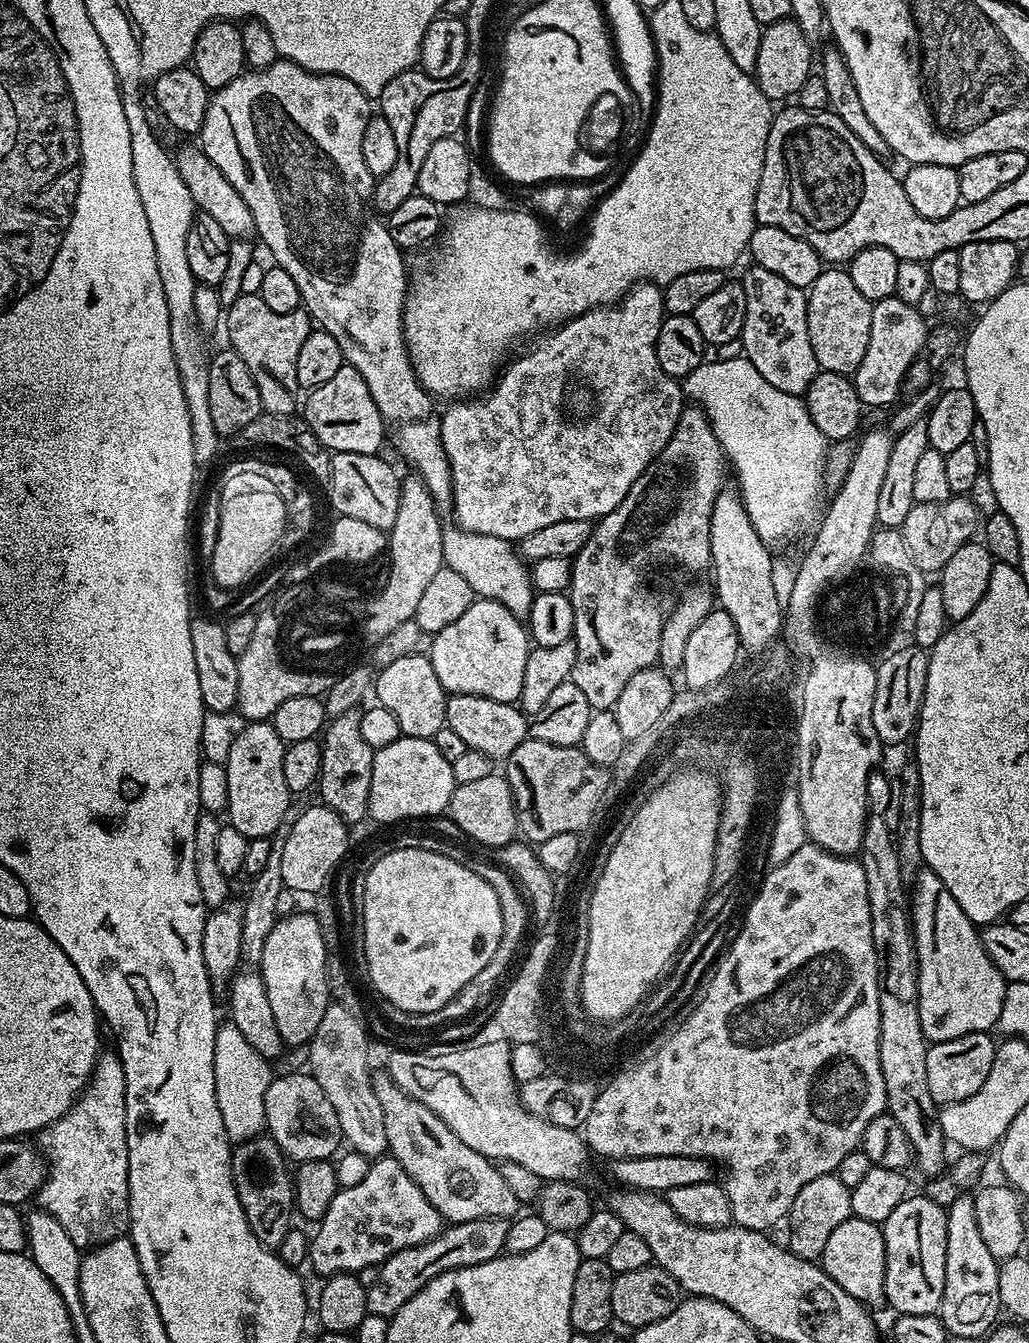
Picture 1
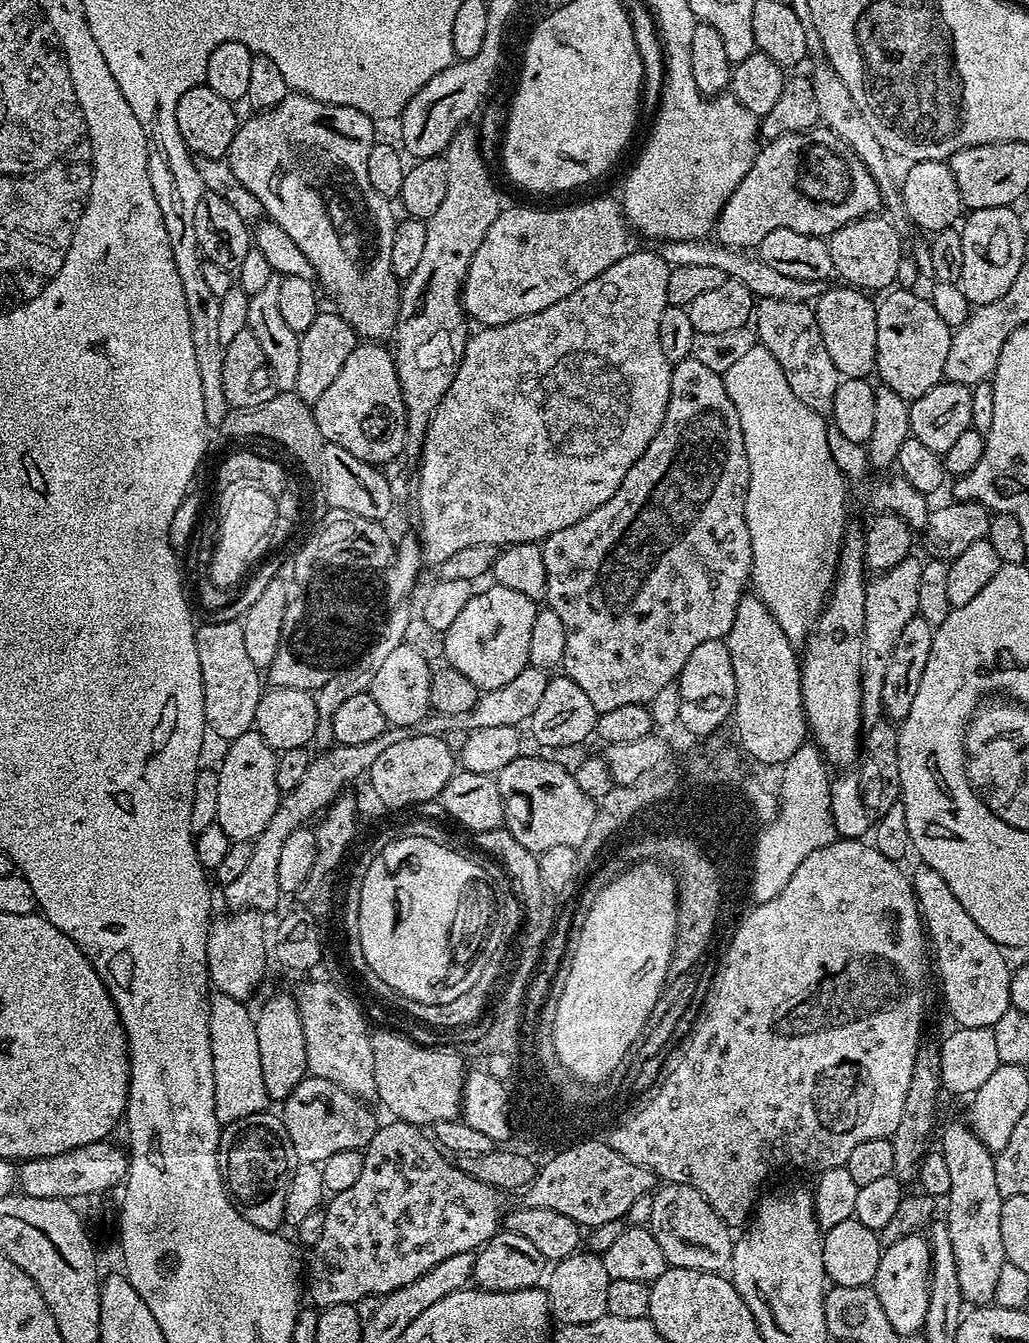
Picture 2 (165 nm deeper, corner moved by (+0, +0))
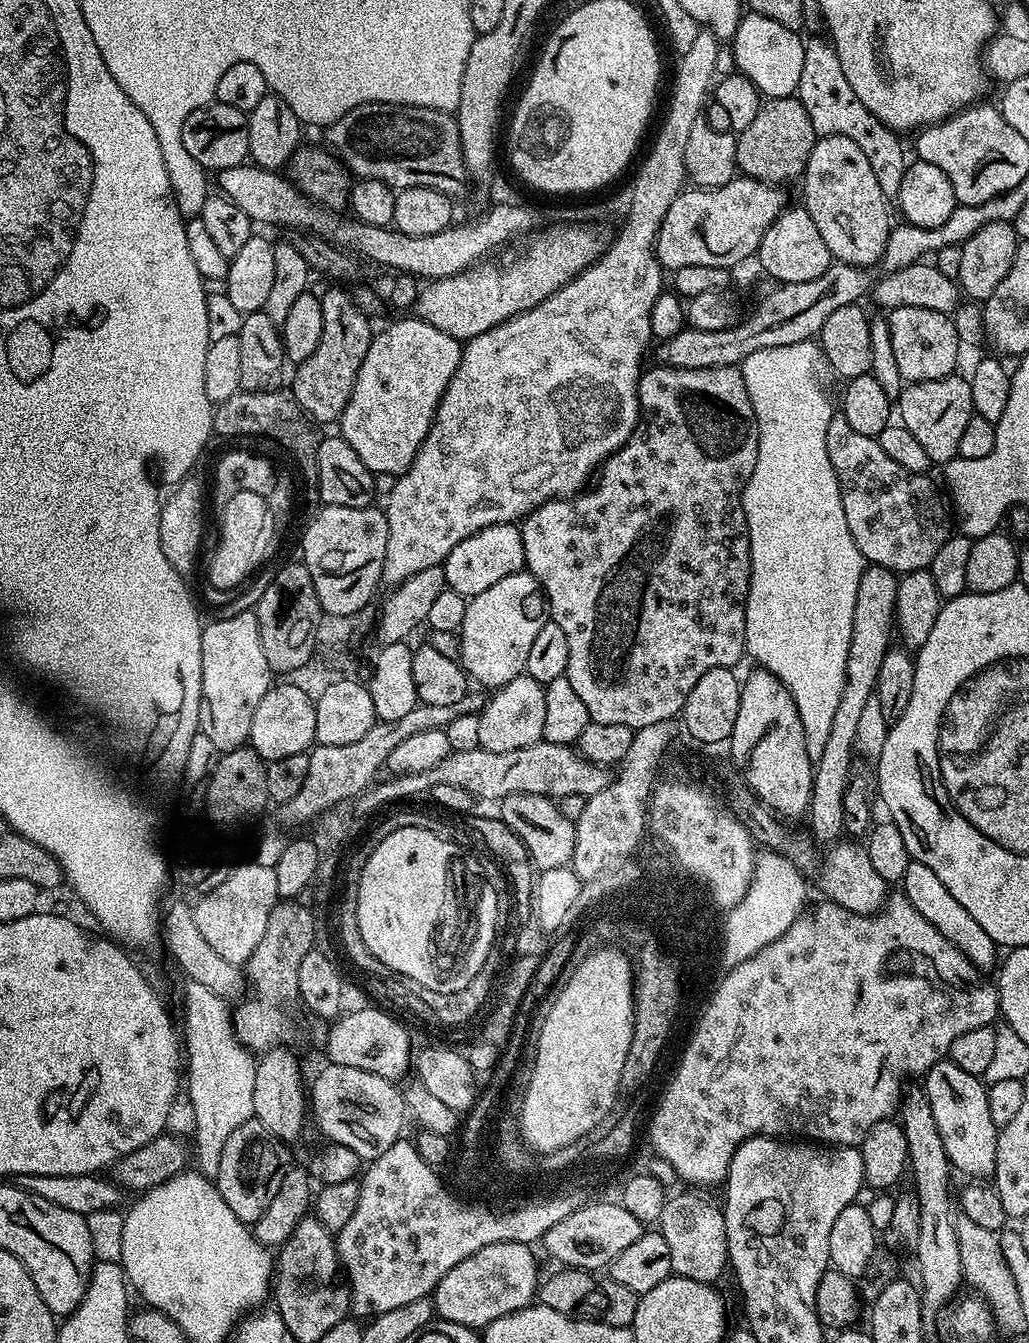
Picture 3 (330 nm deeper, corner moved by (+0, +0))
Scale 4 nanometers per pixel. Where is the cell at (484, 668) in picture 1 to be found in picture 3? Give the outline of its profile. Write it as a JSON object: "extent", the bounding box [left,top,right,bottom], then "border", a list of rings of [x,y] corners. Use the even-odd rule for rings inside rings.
{"extent":[459,570,546,690],"border":[[[521,570],[502,578],[502,582],[494,582],[490,590],[482,590],[482,594],[468,600],[466,618],[459,630],[461,666],[473,681],[485,684],[488,690],[501,688],[506,682],[525,675],[526,658],[530,658],[530,646],[538,630],[542,630],[546,619],[546,601],[540,584],[532,577],[532,573]]]}

